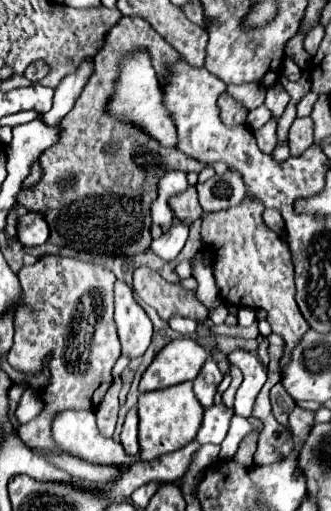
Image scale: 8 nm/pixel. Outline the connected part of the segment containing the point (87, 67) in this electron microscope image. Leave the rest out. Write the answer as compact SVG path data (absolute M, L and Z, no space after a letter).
M85 62L77 68L75 74L65 76L63 82L55 88L55 98L53 98L53 108L41 116L41 120L47 126L59 126L65 114L73 108L73 102L79 98L85 82L89 80L93 72L93 62Z

